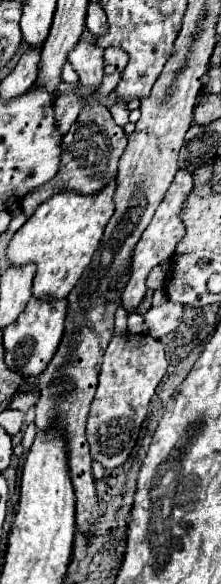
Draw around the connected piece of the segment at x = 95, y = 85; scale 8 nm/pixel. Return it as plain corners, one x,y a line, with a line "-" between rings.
80,40
80,44
70,52
70,64
78,74
78,82
84,88
90,90
98,90
102,86
102,78
104,78
104,66
102,66
102,50
98,50
94,46
94,42
84,42

